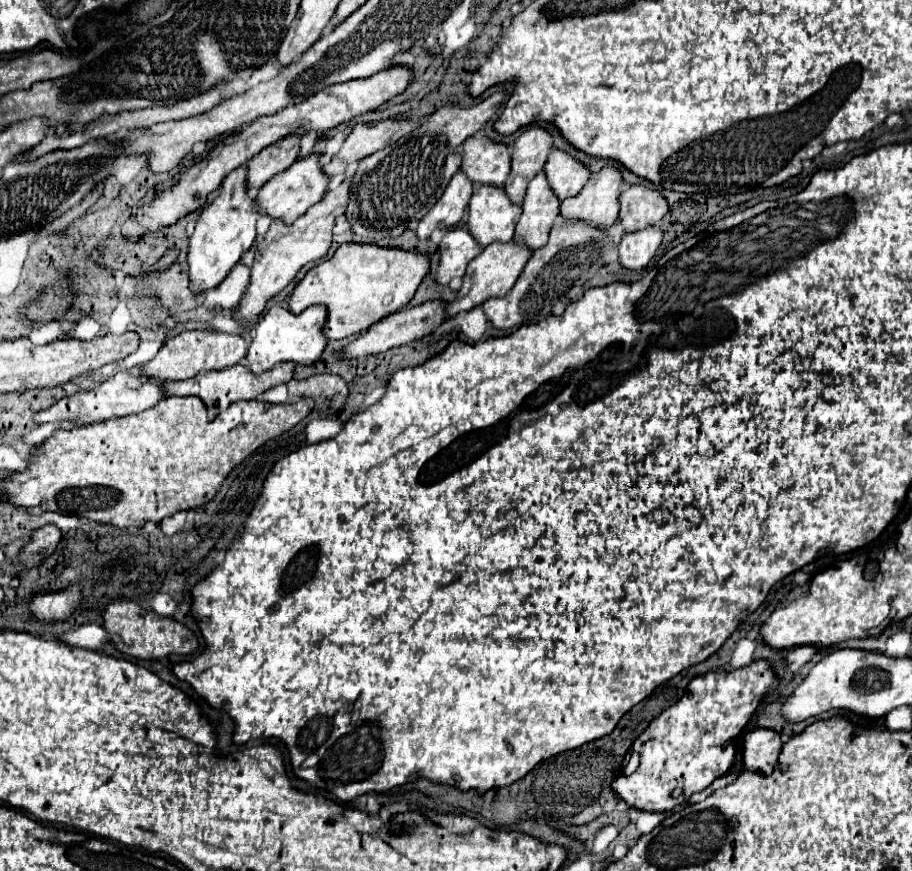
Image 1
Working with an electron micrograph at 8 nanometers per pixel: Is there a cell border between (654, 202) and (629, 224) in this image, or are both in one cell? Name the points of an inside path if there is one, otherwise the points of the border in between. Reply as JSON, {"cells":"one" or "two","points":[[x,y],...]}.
{"cells":"one","points":[[638,212]]}

